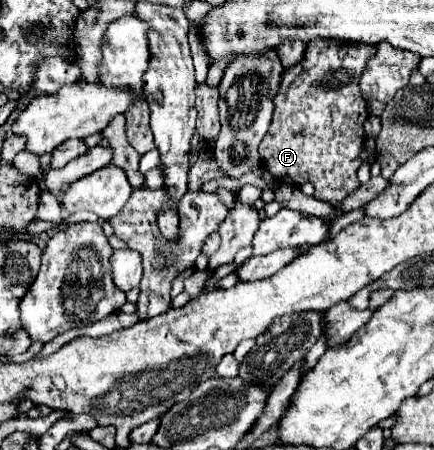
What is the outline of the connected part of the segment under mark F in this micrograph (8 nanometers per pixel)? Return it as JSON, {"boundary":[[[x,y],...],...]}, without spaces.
{"boundary":[[[316,39],[306,45],[304,61],[294,65],[292,69],[284,69],[284,77],[280,77],[280,89],[274,97],[274,121],[270,125],[268,137],[260,143],[260,159],[264,171],[272,175],[274,181],[300,187],[304,183],[314,185],[314,197],[332,203],[334,207],[354,193],[360,187],[356,177],[358,167],[364,163],[364,121],[368,119],[368,105],[360,95],[358,81],[366,61],[372,57],[374,49],[370,45],[342,45],[340,41],[324,41]]]}

